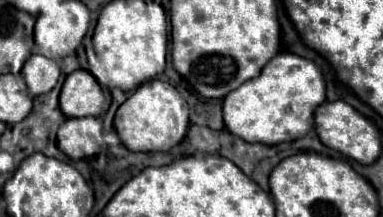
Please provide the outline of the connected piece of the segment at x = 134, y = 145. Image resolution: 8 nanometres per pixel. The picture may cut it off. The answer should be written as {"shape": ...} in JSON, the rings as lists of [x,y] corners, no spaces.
{"shape":[[[149,80],[139,86],[115,114],[115,130],[121,142],[133,152],[167,152],[185,138],[189,126],[187,102],[163,80]]]}

